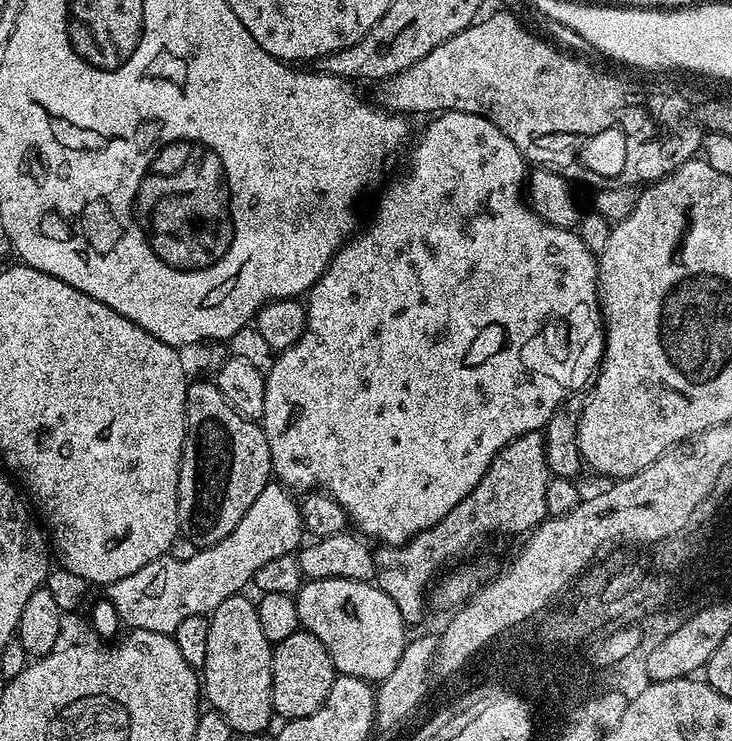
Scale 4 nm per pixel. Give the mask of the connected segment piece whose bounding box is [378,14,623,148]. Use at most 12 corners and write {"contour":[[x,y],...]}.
{"contour":[[518,16],[379,85],[397,114],[469,112],[514,142],[598,130],[623,81]]}

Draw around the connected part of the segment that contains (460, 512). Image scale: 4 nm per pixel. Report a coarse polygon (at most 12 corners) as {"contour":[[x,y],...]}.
{"contour":[[543,431],[498,450],[442,522],[375,549],[405,625],[451,560],[549,519]]}

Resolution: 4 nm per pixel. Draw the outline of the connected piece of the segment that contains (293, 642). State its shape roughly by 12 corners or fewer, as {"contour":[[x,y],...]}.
{"contour":[[301,630],[272,649],[273,713],[284,722],[328,703],[337,675]]}

